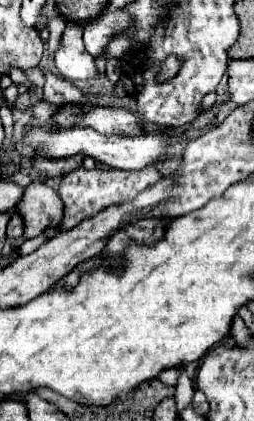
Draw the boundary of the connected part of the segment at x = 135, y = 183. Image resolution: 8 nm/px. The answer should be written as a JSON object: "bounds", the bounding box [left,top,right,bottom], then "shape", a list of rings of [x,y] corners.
{"bounds":[44,165,162,237],"shape":[[[146,165],[146,169],[136,169],[136,171],[88,171],[84,167],[80,169],[74,169],[70,171],[68,175],[62,177],[62,183],[60,183],[60,197],[66,205],[64,209],[64,219],[60,223],[60,227],[52,227],[48,231],[44,231],[44,235],[48,237],[54,237],[58,233],[64,233],[68,229],[72,229],[74,225],[78,225],[82,219],[86,217],[92,217],[96,215],[98,211],[102,211],[104,207],[112,205],[116,199],[112,199],[112,195],[126,195],[126,199],[130,199],[132,195],[138,195],[140,191],[152,187],[162,175],[158,173],[158,169],[154,165]]]}

